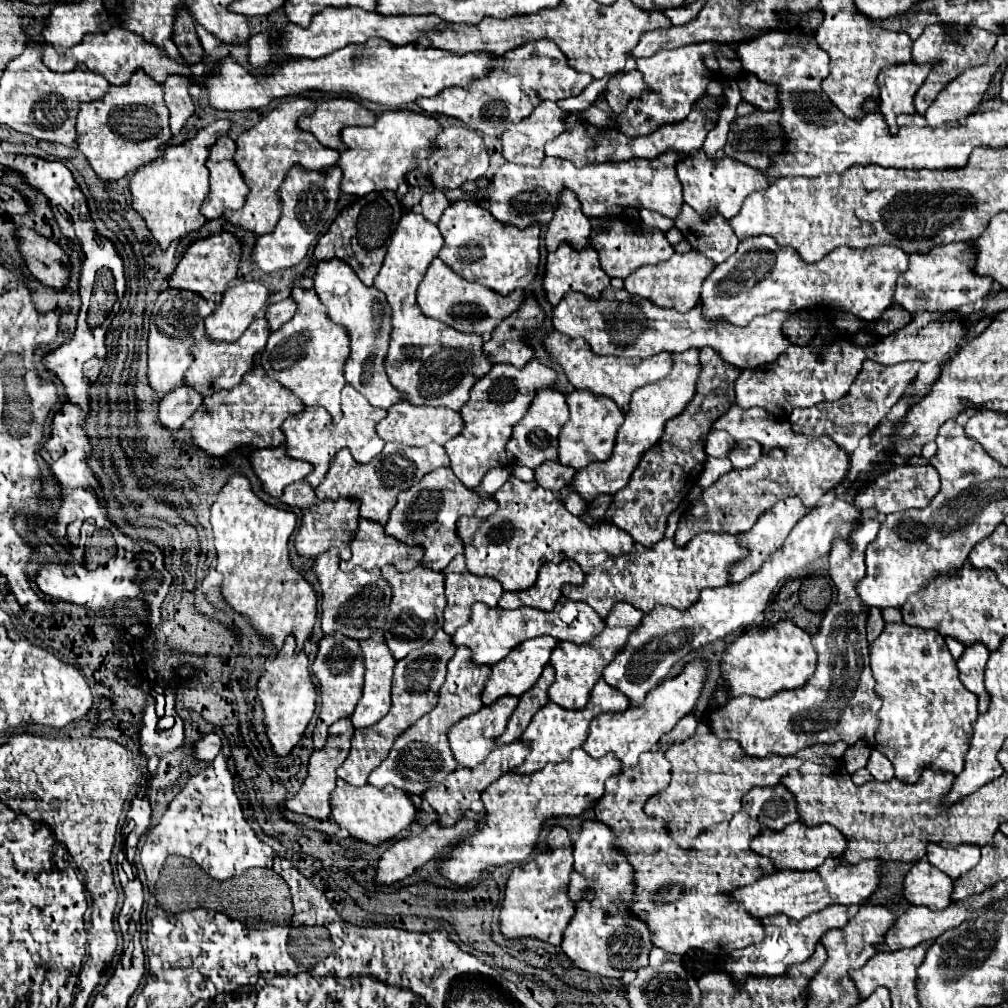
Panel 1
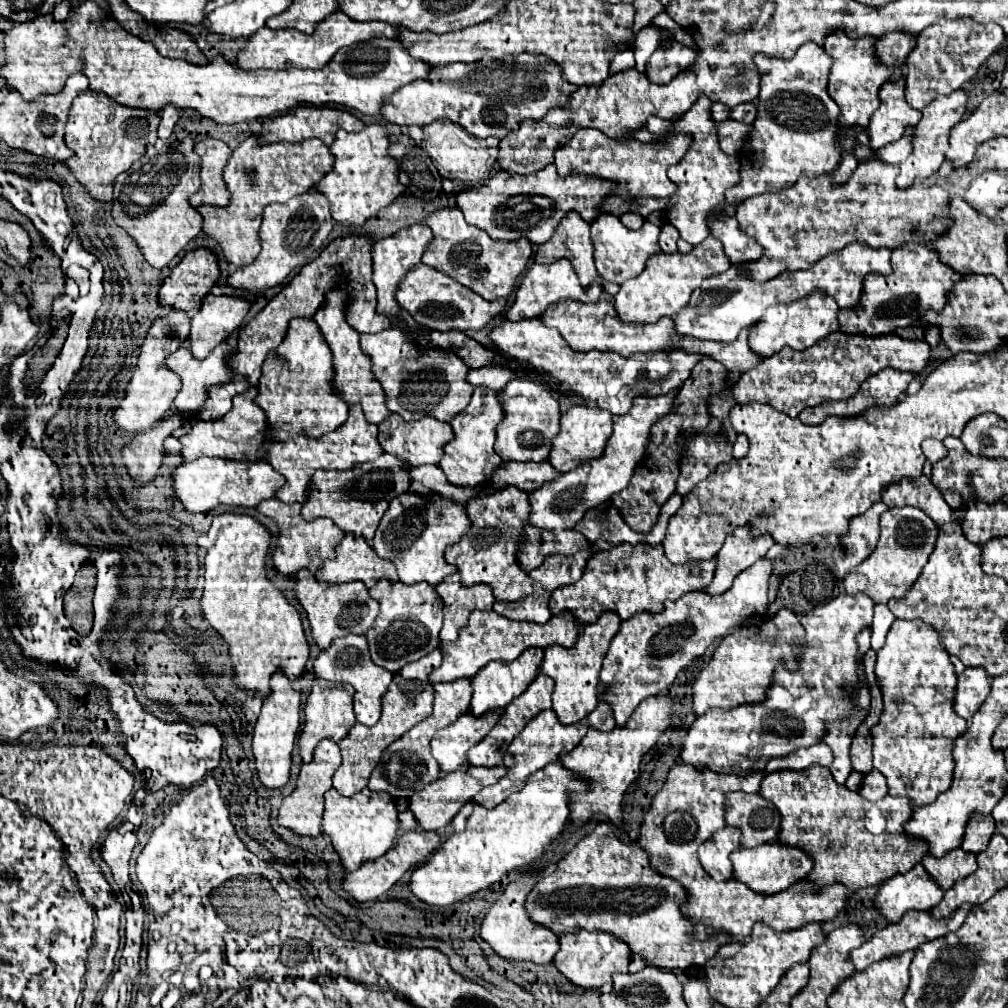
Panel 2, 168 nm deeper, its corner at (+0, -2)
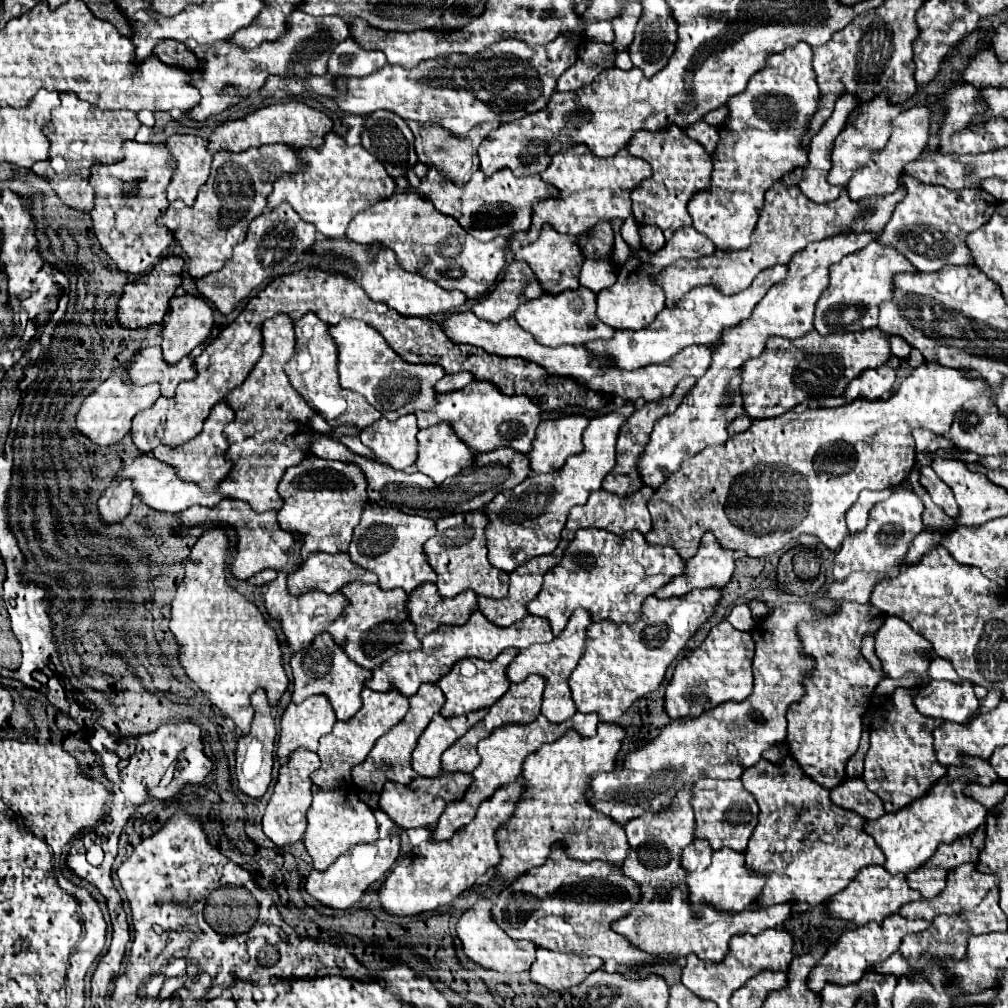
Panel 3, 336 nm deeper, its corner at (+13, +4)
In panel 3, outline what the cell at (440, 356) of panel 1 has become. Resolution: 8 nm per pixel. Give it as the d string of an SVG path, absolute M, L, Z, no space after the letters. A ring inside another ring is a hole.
M342 320L330 326L328 332L338 348L338 378L342 388L362 394L386 420L396 420L414 410L428 410L436 404L434 384L444 376L440 366L402 360L374 328L358 320Z

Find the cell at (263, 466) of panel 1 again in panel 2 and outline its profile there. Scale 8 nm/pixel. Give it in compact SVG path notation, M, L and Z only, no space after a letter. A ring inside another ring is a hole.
M197 458L195 462L183 462L175 472L175 496L189 512L209 512L219 502L227 506L257 506L259 502L273 498L283 486L285 478L273 470L267 458L249 462L235 462L227 458Z

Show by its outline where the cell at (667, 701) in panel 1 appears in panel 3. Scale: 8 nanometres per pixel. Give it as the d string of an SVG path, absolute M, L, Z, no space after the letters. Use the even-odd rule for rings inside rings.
M598 724L598 732L594 738L582 738L578 732L570 730L562 738L558 738L556 742L544 744L538 752L534 752L532 756L526 758L526 762L522 766L522 774L520 774L522 776L522 794L520 794L520 800L516 804L516 812L512 812L508 824L502 824L496 830L496 840L498 840L498 848L500 848L502 858L500 858L500 864L494 866L494 878L502 880L502 882L518 880L530 868L542 866L546 862L546 856L550 854L550 848L556 842L574 860L582 860L582 862L602 860L602 862L612 862L612 864L624 862L624 858L628 856L628 850L630 850L624 828L618 828L618 824L614 820L596 812L584 796L588 780L592 774L596 774L600 770L604 770L604 772L614 770L616 754L622 746L624 736L626 736L626 732L616 724Z

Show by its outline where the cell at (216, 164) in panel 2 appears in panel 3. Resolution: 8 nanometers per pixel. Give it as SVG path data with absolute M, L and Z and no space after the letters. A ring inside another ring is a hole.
M170 136L166 146L174 160L172 180L166 190L168 200L180 198L186 206L192 206L200 186L210 174L212 154L206 148L208 142L200 136Z

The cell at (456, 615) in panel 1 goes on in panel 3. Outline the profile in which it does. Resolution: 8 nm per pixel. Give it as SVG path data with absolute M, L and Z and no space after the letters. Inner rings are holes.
M422 584L418 590L414 590L406 600L406 608L410 612L410 622L416 626L416 636L420 636L420 640L428 632L438 630L444 624L466 624L470 614L478 610L474 592L466 590L454 598L442 598L438 596L436 584Z

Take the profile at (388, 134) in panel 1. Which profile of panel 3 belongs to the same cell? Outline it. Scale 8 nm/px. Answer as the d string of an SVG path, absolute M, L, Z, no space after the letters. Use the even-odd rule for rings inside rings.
M330 132L324 138L324 144L320 148L302 148L298 150L298 154L304 168L300 172L294 172L292 176L282 176L274 182L274 190L268 196L268 208L274 210L278 204L288 202L302 216L302 220L306 220L308 224L314 224L314 228L328 238L342 238L350 220L358 212L366 210L370 204L376 204L380 198L394 194L396 190L395 179L388 175L386 168L370 152L366 152L360 144L348 146L344 138L340 138L334 132Z

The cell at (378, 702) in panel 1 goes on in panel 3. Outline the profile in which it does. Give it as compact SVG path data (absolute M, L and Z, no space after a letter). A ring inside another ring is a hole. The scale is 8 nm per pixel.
M324 632L316 636L310 644L310 648L298 652L292 656L292 676L294 676L294 690L292 690L292 702L300 704L312 694L324 694L338 720L350 720L362 704L360 692L364 688L364 682L370 678L370 670L354 664L346 652L334 644L334 640Z

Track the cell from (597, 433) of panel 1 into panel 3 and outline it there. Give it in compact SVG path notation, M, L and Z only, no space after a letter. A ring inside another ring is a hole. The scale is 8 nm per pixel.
M566 416L540 422L528 454L532 472L556 472L568 456L582 452L582 432L588 424L584 416Z

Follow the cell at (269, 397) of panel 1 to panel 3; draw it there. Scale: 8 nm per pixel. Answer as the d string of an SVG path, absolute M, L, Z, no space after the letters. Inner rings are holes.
M218 402L218 404L212 408L210 416L206 418L202 432L200 432L194 440L186 442L186 444L180 446L180 448L158 446L158 448L154 448L152 456L154 456L156 460L172 466L172 468L178 472L178 476L182 476L182 480L198 484L204 492L212 492L212 490L226 478L226 474L228 474L230 468L232 468L232 462L228 462L228 460L224 458L224 454L226 454L226 450L228 450L228 442L226 442L226 438L224 438L224 426L226 426L228 422L232 422L232 420L234 420L234 412L230 410L230 406L226 406L226 402Z

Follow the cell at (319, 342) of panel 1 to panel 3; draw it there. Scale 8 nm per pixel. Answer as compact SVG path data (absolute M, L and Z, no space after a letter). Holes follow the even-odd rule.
M278 314L262 324L262 356L244 380L242 386L226 394L226 404L234 410L234 420L224 428L224 436L230 444L242 442L246 438L258 440L258 444L278 440L284 442L286 436L294 434L298 428L306 426L306 420L314 410L306 400L290 386L284 372L284 364L294 356L294 324L288 316Z

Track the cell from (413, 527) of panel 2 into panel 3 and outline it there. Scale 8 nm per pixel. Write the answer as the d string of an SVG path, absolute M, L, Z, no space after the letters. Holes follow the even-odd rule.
M370 502L362 512L362 520L358 528L354 528L348 554L356 566L370 570L378 576L378 586L382 590L402 588L406 594L410 594L420 584L436 580L434 570L430 568L422 552L424 542L432 538L434 532L436 532L434 520L422 516L410 516L396 508L380 508L378 504Z

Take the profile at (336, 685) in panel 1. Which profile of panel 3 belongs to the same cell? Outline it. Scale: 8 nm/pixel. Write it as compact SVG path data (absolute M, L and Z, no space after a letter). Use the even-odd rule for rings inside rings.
M310 696L302 704L288 704L280 720L280 738L278 738L278 762L286 764L288 756L296 748L306 748L316 752L318 740L324 734L332 732L336 714L328 704L326 696Z

